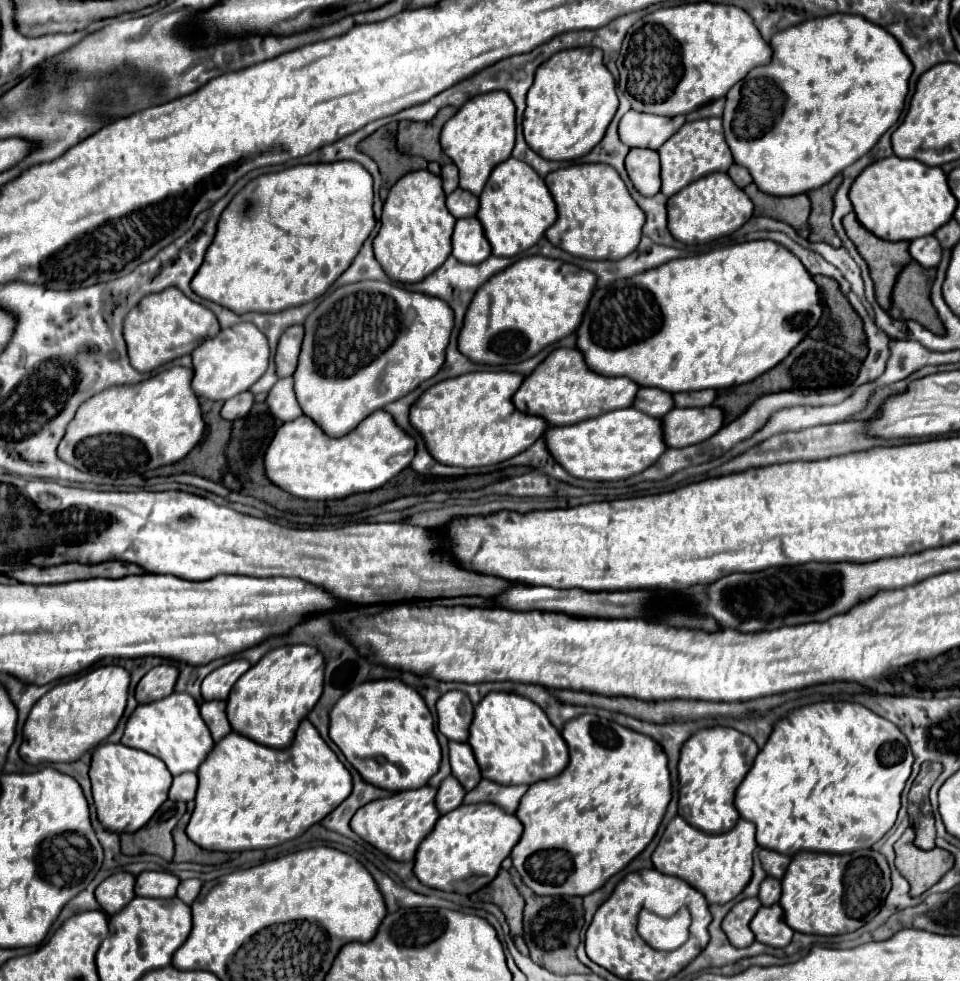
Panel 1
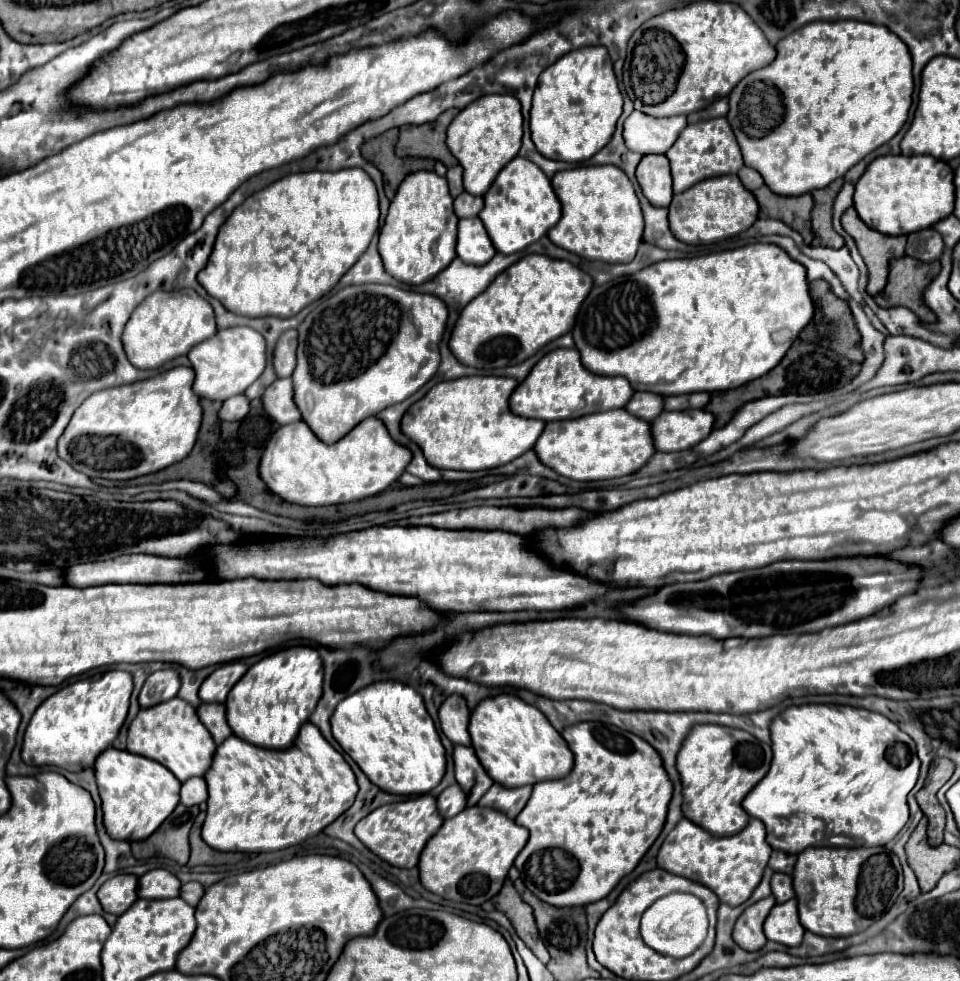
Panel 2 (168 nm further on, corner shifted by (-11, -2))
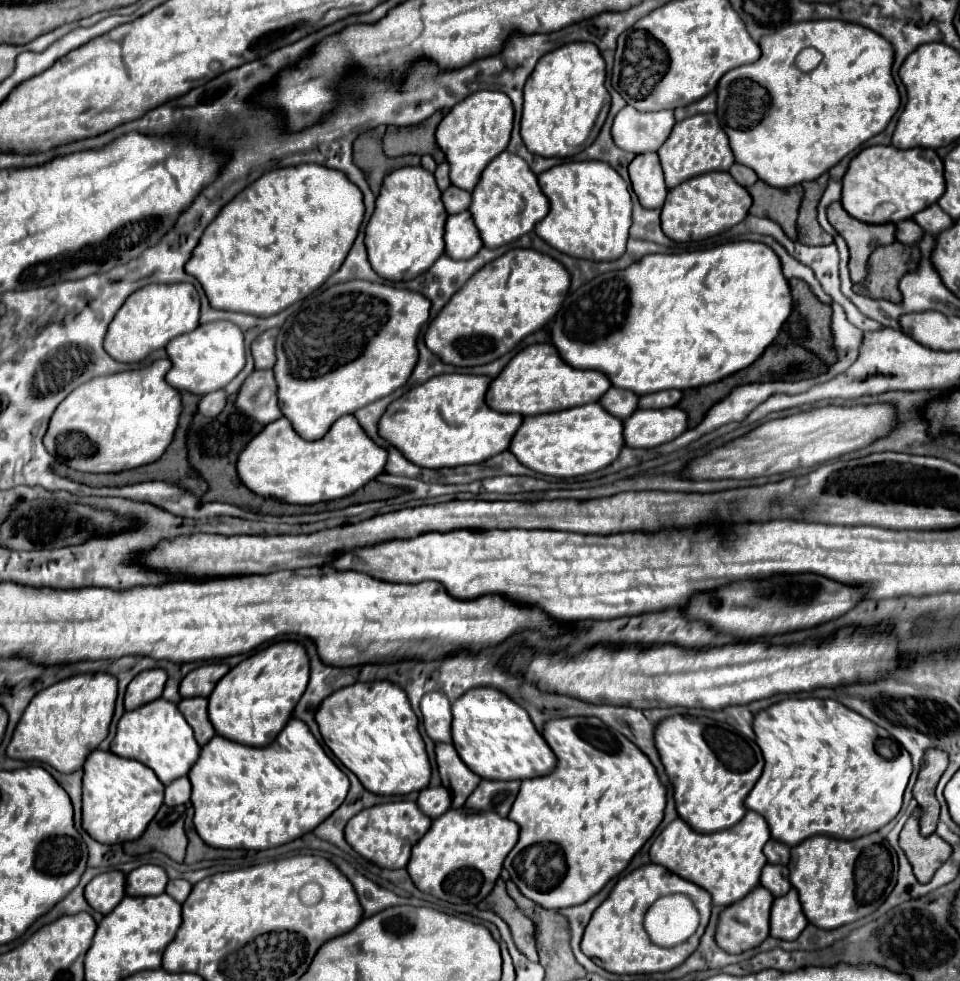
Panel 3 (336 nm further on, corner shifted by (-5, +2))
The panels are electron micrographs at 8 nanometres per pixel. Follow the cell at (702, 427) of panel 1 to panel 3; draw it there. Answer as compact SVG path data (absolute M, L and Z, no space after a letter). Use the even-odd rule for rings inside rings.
M679 408L635 410L625 422L625 446L655 448L687 430L687 414Z

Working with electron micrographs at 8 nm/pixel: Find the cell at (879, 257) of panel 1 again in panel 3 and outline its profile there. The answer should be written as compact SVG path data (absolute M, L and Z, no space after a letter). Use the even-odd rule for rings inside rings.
M841 202L829 204L827 210L829 224L843 236L849 246L849 274L851 282L863 282L867 276L867 258L871 256L875 246L895 242L895 224L885 226L869 226L865 222L857 222L857 218L849 216Z

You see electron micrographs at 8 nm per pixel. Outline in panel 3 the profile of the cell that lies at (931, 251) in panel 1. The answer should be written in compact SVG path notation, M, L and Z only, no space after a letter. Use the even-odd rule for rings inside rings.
M905 220L905 222L897 222L897 234L895 238L901 242L901 244L915 244L921 240L923 236L923 230L917 226L917 222L913 220Z

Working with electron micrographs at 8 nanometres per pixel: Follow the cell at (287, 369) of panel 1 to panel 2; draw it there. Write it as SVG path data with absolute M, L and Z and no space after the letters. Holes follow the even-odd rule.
M287 330L277 342L273 366L279 378L289 378L295 370L295 346L297 346L297 330Z

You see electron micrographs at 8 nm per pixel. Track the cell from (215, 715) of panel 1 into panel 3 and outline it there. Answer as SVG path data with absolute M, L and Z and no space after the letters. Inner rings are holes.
M183 698L177 706L193 728L199 746L205 746L215 736L215 728L207 716L207 698Z

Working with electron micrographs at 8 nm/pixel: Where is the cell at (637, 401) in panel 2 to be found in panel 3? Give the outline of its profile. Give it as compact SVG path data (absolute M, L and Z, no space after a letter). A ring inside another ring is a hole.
M611 388L607 390L607 394L603 394L603 398L599 398L599 404L615 418L629 418L629 414L637 408L637 396L629 390L617 390L617 388Z

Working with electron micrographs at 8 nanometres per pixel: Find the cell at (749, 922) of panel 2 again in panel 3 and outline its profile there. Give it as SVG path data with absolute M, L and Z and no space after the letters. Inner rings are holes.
M763 886L753 888L745 898L741 898L737 904L731 904L721 910L719 922L715 928L715 942L721 950L727 954L741 954L745 950L757 948L767 936L769 936L769 912L773 904L773 894L765 890Z

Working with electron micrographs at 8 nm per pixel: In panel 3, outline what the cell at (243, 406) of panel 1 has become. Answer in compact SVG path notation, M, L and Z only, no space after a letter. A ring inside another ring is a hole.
M215 390L215 392L205 394L199 400L199 404L197 404L199 414L203 414L203 416L217 416L225 408L225 398L227 398L227 394L223 390Z

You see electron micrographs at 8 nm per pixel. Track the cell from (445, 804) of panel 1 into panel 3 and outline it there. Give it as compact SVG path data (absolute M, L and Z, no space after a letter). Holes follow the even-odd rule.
M443 786L423 788L423 790L419 792L417 806L419 806L419 810L421 810L425 816L429 816L431 820L435 820L435 818L439 818L441 814L445 814L445 812L451 808L449 790L445 790Z

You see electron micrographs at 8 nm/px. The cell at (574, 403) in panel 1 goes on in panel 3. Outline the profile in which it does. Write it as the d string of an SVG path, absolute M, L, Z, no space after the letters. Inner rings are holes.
M533 344L517 352L501 374L489 384L487 406L497 412L515 412L521 416L559 412L565 408L597 402L611 388L605 374L597 370L577 370L561 360L553 344Z

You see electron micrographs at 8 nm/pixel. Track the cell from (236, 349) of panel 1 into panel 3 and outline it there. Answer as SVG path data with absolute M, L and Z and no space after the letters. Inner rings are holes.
M227 320L199 324L193 332L173 338L165 346L165 352L171 360L171 370L167 372L165 380L177 390L187 390L199 396L223 388L245 366L243 332L233 322L227 322Z

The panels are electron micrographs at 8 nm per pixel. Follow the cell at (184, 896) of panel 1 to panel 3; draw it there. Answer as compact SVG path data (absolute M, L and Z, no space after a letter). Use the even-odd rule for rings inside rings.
M169 880L165 892L167 892L169 896L173 896L173 900L177 900L177 902L181 904L181 902L185 902L185 898L189 896L191 884L189 884L187 880Z

